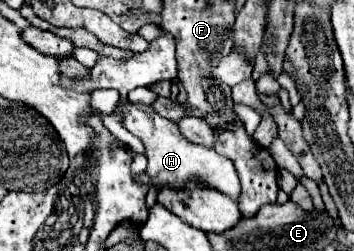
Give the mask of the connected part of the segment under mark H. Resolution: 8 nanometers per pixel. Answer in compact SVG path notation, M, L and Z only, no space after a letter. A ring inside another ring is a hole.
M125 104L125 118L123 118L123 126L135 134L143 146L145 146L145 154L147 154L147 176L150 180L150 189L146 195L146 206L150 209L157 199L157 186L171 186L171 188L187 188L189 184L201 184L203 188L215 188L219 192L223 192L225 196L229 196L231 200L237 200L241 190L239 190L239 178L237 172L231 164L231 160L227 160L225 156L219 156L213 148L201 146L201 144L193 144L189 140L185 140L175 122L161 118L157 112L153 112L151 106L145 104Z

